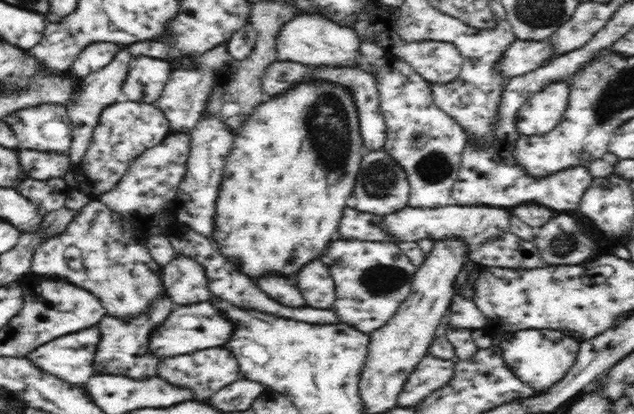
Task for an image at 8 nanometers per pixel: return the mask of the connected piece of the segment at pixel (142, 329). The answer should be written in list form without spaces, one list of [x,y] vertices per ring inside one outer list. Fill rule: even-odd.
[[[165,292],[161,293],[161,296],[158,296],[150,304],[146,313],[125,318],[105,316],[97,324],[99,332],[101,332],[101,342],[97,344],[97,352],[95,352],[97,374],[117,374],[117,372],[121,372],[123,376],[155,376],[159,360],[149,356],[147,338],[149,338],[149,332],[157,328],[166,319],[166,316],[173,312],[174,308],[177,308],[177,305]]]

